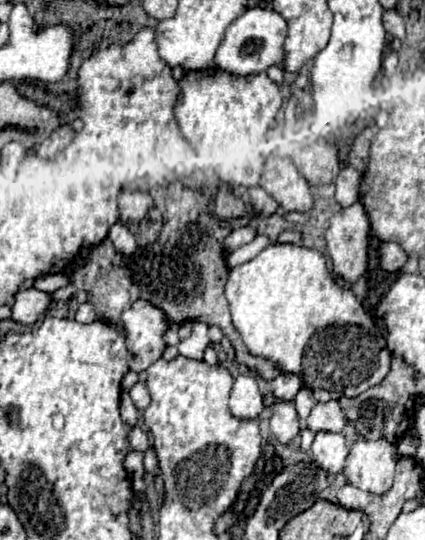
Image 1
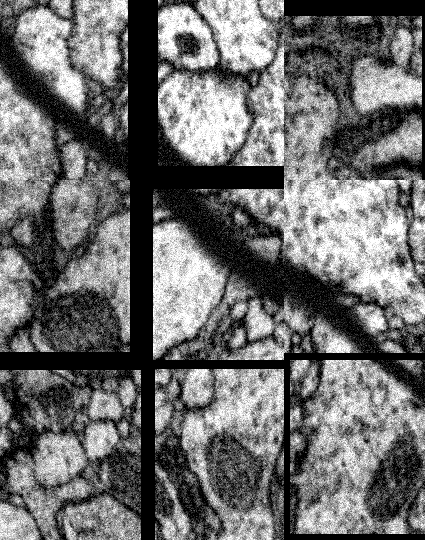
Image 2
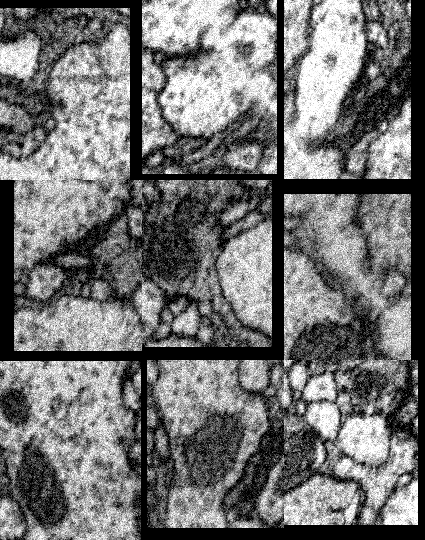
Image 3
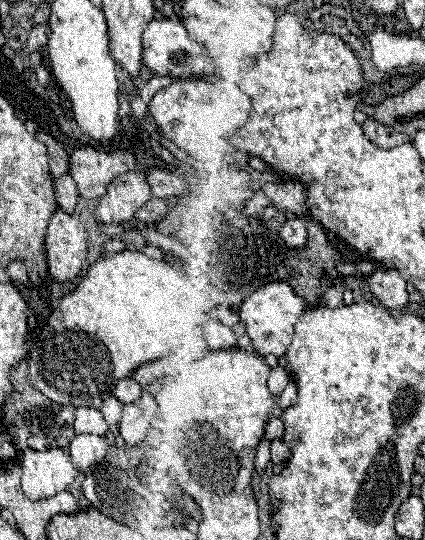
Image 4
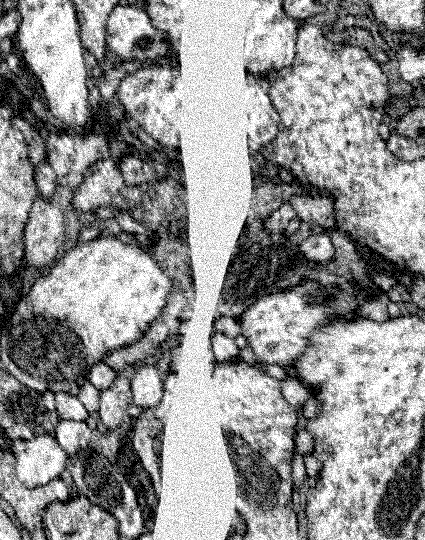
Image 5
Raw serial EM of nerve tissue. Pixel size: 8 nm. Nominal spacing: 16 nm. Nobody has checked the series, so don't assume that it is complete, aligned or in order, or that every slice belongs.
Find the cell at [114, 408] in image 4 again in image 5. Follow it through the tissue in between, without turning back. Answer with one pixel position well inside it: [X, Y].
[87, 395]

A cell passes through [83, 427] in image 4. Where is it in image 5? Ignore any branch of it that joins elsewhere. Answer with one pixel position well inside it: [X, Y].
[69, 405]

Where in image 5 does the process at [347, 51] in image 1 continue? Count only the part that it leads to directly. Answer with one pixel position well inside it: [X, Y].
[49, 35]

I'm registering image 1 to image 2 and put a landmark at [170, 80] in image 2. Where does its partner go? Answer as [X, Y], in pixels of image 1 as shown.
[266, 81]

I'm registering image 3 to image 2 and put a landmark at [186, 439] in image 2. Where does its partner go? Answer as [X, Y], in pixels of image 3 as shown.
[262, 423]

